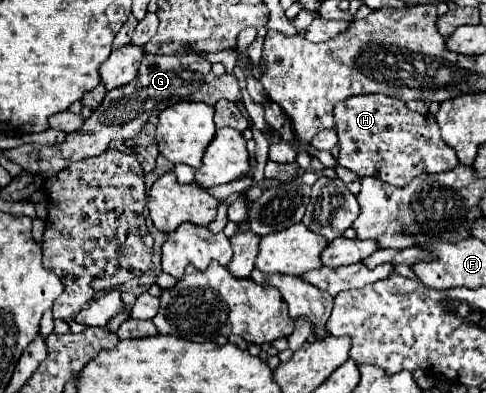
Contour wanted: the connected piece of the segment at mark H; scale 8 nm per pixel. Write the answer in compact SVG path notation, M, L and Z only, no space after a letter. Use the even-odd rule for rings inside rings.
M357 95L341 101L333 115L341 145L337 163L359 177L369 175L383 183L403 187L419 173L441 173L459 163L455 151L441 139L437 121L431 115L409 111L399 99L387 95Z

